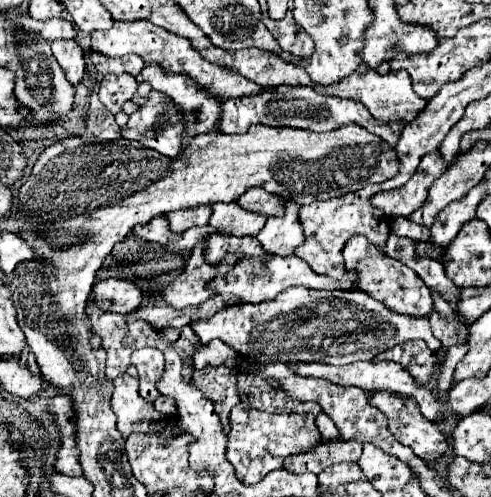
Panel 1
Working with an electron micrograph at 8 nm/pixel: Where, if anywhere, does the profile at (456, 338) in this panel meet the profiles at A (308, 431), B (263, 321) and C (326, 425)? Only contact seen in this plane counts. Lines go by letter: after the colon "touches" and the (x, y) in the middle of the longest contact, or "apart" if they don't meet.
A: apart
B: touches (432, 332)
C: apart

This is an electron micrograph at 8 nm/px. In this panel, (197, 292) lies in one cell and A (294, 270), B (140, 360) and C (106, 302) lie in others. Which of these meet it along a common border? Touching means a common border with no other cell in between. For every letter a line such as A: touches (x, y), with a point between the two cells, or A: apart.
A: touches (207, 287)
B: apart
C: apart

